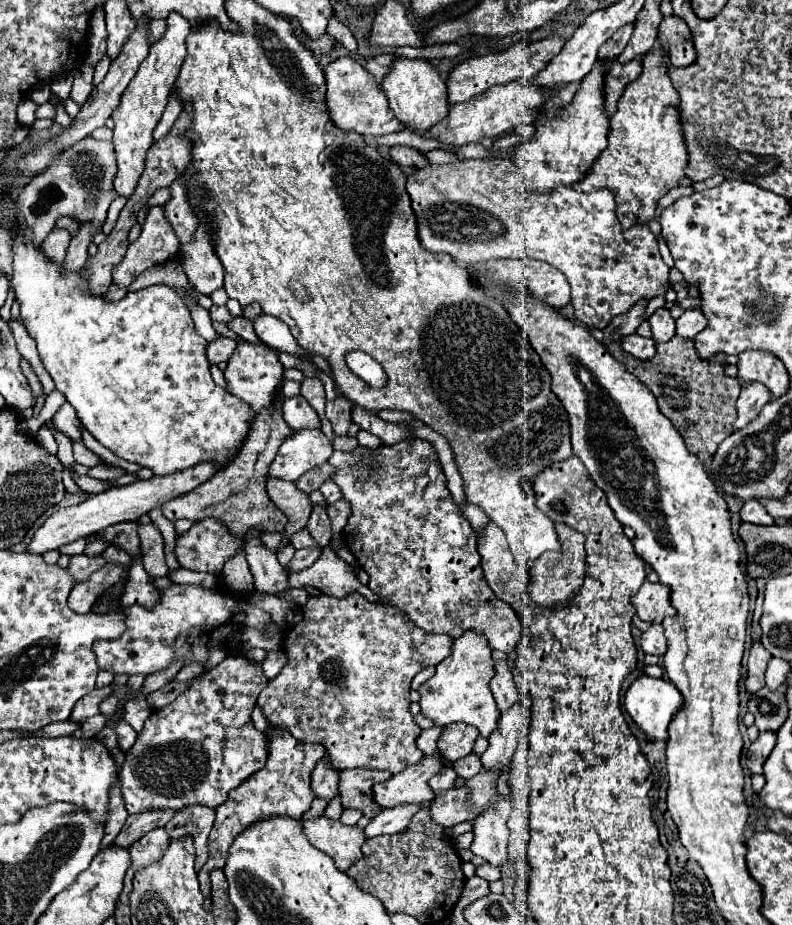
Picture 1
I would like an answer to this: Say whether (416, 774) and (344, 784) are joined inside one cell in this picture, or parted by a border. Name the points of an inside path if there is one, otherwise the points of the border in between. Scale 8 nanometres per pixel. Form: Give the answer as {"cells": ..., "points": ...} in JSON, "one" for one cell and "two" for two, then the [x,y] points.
{"cells":"two","points":[[382,810],[372,802],[372,788],[377,783],[391,779],[392,774]]}

